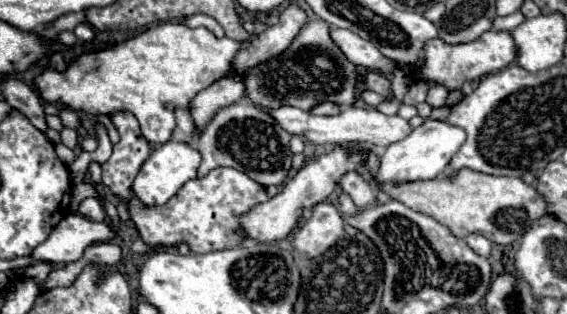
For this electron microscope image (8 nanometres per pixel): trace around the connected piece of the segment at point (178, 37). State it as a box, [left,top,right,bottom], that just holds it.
[36,23,242,145]

